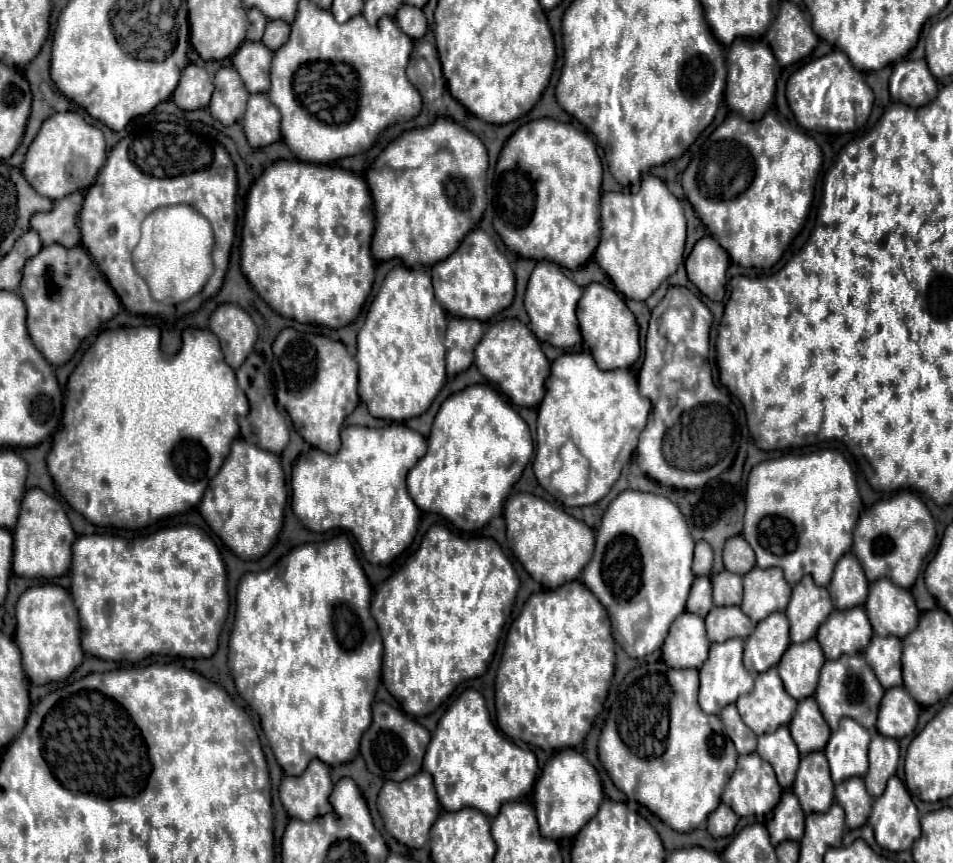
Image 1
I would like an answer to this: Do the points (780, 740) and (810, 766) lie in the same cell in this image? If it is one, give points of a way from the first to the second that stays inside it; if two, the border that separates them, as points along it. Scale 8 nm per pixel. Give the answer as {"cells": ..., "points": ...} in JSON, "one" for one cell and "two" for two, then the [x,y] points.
{"cells":"two","points":[[792,790],[792,786],[798,771],[798,766],[800,765],[801,756]]}

